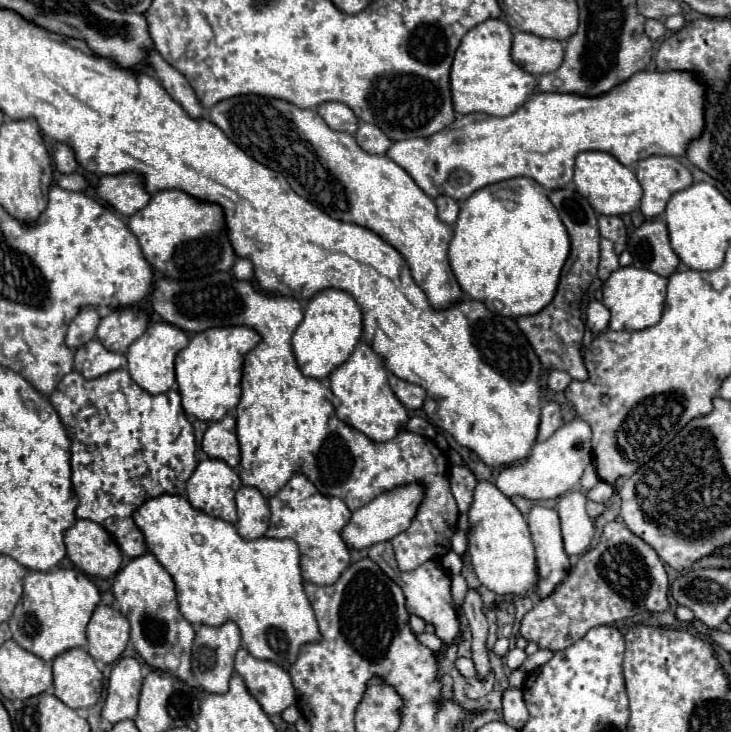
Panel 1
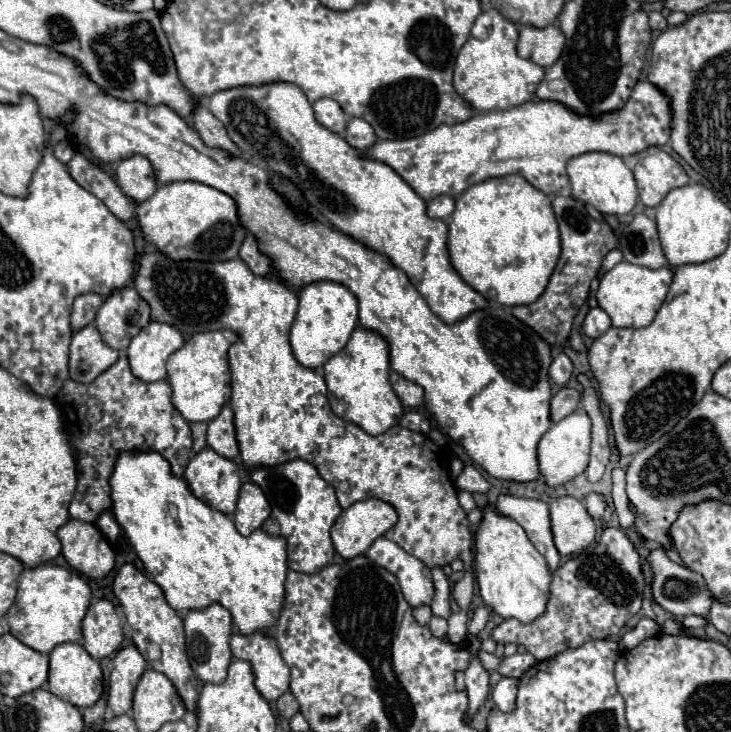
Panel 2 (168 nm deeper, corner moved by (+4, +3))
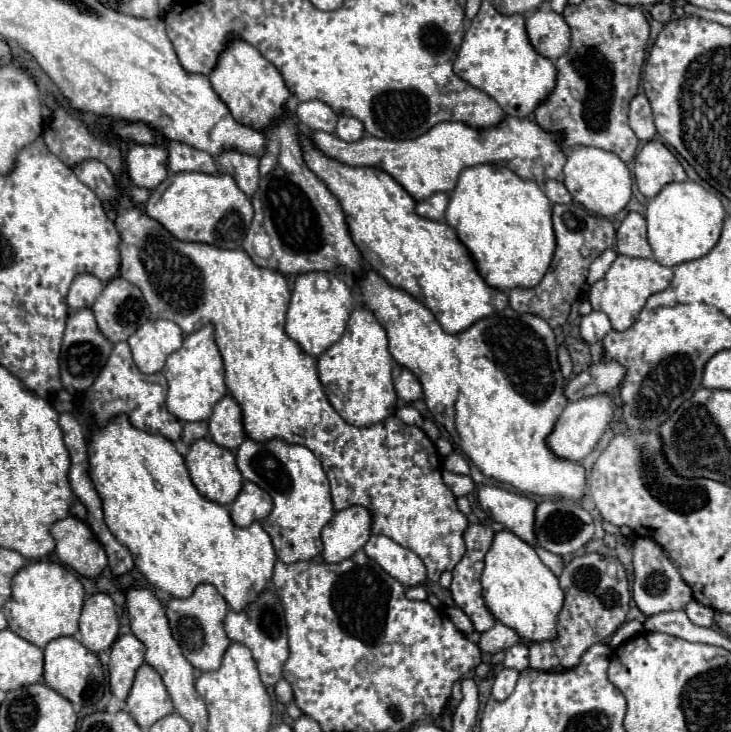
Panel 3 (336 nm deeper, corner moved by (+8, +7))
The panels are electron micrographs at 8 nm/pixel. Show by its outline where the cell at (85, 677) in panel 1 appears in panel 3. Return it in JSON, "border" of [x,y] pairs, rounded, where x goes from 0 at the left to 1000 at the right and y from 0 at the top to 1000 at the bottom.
{"border":[[[75,872],[62,883],[62,932],[67,940],[89,951],[97,962],[130,962],[144,945],[144,926],[133,893],[119,888],[103,872]]]}

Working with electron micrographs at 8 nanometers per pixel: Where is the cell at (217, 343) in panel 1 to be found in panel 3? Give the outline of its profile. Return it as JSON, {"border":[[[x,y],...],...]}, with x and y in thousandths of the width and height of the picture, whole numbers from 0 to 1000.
{"border":[[[280,443],[275,451],[259,456],[250,464],[250,473],[228,489],[220,508],[231,522],[228,560],[250,577],[286,574],[291,555],[311,538],[305,492],[294,470],[294,448],[289,443]]]}

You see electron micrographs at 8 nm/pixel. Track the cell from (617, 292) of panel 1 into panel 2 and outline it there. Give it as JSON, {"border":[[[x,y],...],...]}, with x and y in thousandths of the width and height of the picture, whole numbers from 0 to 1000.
{"border":[[[847,358],[839,369],[833,369],[822,380],[822,388],[817,396],[819,421],[825,421],[833,429],[839,445],[880,448],[880,445],[891,443],[891,437],[896,434],[902,418],[907,415],[907,410],[915,399],[918,383],[921,383],[921,369],[915,369],[915,366],[891,369],[891,366],[880,366],[880,363],[860,361],[860,358]]]}

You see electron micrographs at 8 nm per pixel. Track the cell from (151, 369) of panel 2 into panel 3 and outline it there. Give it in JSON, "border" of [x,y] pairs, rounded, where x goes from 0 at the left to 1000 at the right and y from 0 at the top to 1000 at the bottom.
{"border":[[[201,437],[176,459],[182,492],[196,511],[212,511],[223,503],[228,486],[250,470],[248,448],[234,437]]]}

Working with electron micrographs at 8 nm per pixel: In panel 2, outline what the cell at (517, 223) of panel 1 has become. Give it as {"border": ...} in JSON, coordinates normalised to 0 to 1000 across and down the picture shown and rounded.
{"border":[[[710,238],[653,249],[625,270],[611,336],[620,366],[669,413],[726,415],[743,402],[767,344],[754,270]]]}

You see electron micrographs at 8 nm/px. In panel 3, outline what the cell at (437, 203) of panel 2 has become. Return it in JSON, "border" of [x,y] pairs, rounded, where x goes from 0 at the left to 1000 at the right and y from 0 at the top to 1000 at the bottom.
{"border":[[[595,262],[592,268],[587,268],[584,273],[576,273],[570,276],[570,292],[579,295],[579,298],[587,298],[587,301],[606,301],[609,295],[609,287],[611,287],[611,265],[609,262]]]}

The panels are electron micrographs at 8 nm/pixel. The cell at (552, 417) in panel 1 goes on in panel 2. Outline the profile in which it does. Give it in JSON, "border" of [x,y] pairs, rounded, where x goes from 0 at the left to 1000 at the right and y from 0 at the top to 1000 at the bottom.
{"border":[[[770,527],[756,544],[754,544],[754,574],[765,577],[767,571],[773,571],[776,566],[781,566],[784,560],[789,560],[795,549],[795,536],[778,527]]]}

